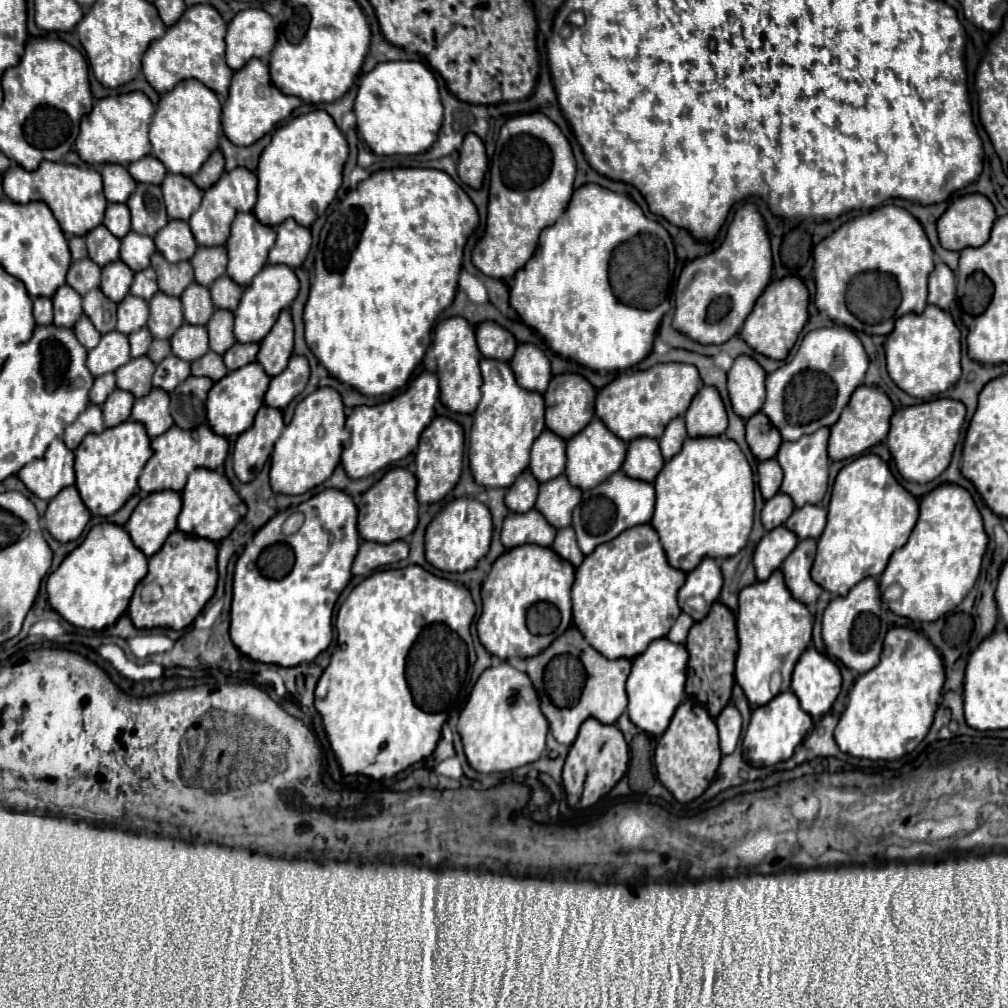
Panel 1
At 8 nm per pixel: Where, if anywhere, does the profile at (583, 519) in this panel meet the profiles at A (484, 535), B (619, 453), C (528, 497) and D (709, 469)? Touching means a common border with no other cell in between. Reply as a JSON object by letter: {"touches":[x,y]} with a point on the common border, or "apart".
{"A":"apart","B":{"touches":[602,480]},"C":"apart","D":{"touches":[654,502]}}

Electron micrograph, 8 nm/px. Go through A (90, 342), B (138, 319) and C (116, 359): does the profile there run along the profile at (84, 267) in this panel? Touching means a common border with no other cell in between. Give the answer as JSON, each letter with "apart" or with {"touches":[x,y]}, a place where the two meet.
{"A":"apart","B":"apart","C":"apart"}

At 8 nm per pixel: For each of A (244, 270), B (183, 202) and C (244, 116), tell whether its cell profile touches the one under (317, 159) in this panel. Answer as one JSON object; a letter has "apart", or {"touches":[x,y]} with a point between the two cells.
{"A":{"touches":[261,221]},"B":"apart","C":{"touches":[282,122]}}

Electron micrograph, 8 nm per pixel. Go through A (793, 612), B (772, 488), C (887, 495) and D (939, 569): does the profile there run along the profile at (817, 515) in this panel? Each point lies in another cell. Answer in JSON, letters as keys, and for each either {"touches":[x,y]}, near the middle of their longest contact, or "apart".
{"A":"apart","B":"apart","C":{"touches":[824,526]},"D":"apart"}

